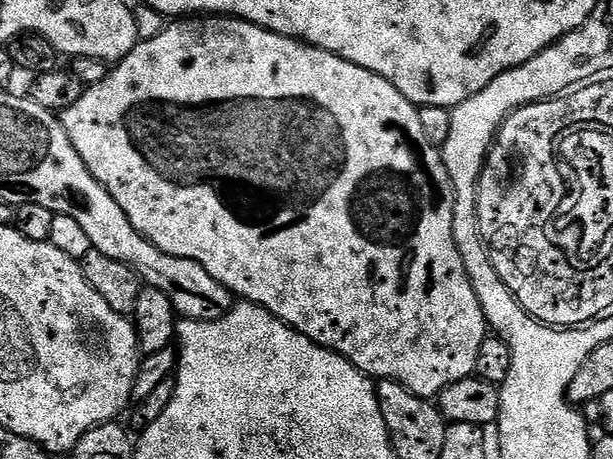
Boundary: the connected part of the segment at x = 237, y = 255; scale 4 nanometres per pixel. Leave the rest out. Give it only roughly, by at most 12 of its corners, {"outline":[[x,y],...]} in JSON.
{"outline":[[241,18],[61,121],[161,252],[434,399],[489,327],[389,80]]}

